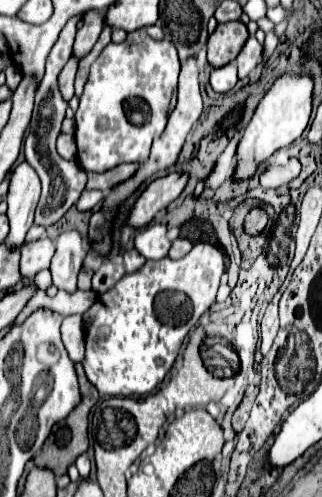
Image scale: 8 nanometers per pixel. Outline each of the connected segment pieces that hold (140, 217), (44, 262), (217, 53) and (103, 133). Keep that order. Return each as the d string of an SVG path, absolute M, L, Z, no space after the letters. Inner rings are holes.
M170 173L166 177L154 179L134 201L132 211L128 213L128 225L134 229L146 227L160 209L168 207L168 203L182 193L182 189L186 187L186 181L188 181L186 173L184 175Z
M42 237L38 241L24 243L20 247L22 261L20 261L20 271L24 277L34 277L40 269L50 267L50 259L54 255L54 241L48 237Z
M242 21L220 23L208 39L208 63L212 67L222 67L234 61L246 39L248 29Z
M165 26L165 38L161 41L152 39L144 29L136 29L128 33L122 43L108 43L92 63L90 77L80 97L80 107L74 115L78 147L76 161L84 171L104 173L120 163L144 163L150 155L152 141L162 135L168 121L168 109L173 111L177 103L176 85L180 73L178 52L166 28Z

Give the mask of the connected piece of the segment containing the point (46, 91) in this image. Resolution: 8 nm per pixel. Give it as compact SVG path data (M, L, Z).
M74 17L66 23L66 27L62 29L56 45L52 47L48 61L46 61L46 71L42 81L38 83L36 89L36 103L34 103L34 113L32 113L32 121L28 127L28 135L24 139L24 153L26 153L26 161L34 167L34 171L40 177L42 183L42 195L40 195L40 203L36 209L36 225L42 227L50 227L56 221L60 221L64 217L64 213L78 201L80 193L86 187L86 173L76 165L76 161L66 161L56 153L56 137L60 135L60 123L66 115L68 103L64 103L64 97L60 95L58 89L58 75L64 67L64 63L70 59L72 55L72 43L74 43L74 35L76 35L76 23L82 19Z

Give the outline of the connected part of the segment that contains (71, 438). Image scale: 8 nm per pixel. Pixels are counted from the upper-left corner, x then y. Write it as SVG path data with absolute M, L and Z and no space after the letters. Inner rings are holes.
M74 363L74 367L76 367L78 383L80 383L82 401L80 401L80 403L76 405L76 409L74 409L74 411L72 411L72 413L70 413L70 415L64 419L64 423L62 423L64 427L54 427L54 431L52 431L52 435L46 439L46 443L44 443L42 451L40 451L40 453L34 457L36 467L50 469L50 471L52 471L56 477L64 475L64 473L66 473L66 469L68 469L68 465L72 465L72 463L76 461L76 457L88 449L88 416L91 409L100 399L99 393L96 391L96 387L92 387L92 383L88 383L88 379L86 379L86 375L84 375L82 365L80 365L80 363ZM60 429L64 429L64 431L60 431Z

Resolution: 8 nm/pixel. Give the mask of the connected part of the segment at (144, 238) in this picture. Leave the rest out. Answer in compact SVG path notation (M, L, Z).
M152 223L146 229L138 231L134 237L134 247L146 259L162 259L164 255L168 255L168 249L170 249L166 227L162 223Z

